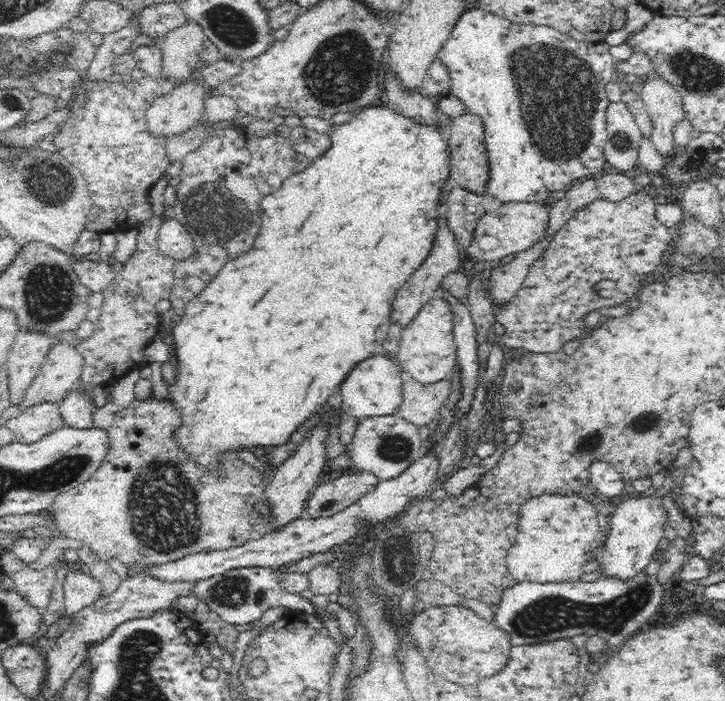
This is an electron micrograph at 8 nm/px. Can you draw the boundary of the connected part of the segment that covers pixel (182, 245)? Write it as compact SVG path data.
M174 216L161 219L157 232L157 247L175 260L188 258L195 251L195 241L191 233Z

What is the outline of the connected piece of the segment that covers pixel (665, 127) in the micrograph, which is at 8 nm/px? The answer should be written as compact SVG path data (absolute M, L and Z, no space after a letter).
M652 76L644 79L640 97L651 125L649 138L654 148L668 157L678 148L674 138L676 125L685 120L681 98L670 84Z

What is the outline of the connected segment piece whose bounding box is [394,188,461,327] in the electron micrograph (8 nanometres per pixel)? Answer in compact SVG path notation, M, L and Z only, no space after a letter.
M440 188L440 199L438 199L437 212L435 214L436 228L431 240L430 251L422 264L414 270L414 274L408 278L408 282L402 286L402 290L396 294L396 308L394 308L394 318L400 320L402 326L406 326L414 316L416 312L426 304L431 298L437 295L437 290L442 284L442 278L450 272L456 271L461 265L460 261L460 244L456 240L456 235L450 229L447 218L445 217L443 210L442 195L445 190Z

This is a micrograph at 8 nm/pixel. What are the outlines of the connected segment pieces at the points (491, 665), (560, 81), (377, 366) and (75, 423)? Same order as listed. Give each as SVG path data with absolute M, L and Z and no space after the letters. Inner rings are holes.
M461 605L427 606L411 621L410 638L418 641L428 665L452 682L472 683L500 672L510 660L512 639L496 622L488 622Z
M472 10L464 14L460 21L456 22L456 26L452 29L452 33L448 40L444 42L439 56L452 71L452 88L451 93L460 98L460 102L466 106L466 109L474 114L478 114L484 122L485 130L485 151L487 156L487 179L485 182L485 192L494 202L498 204L506 204L511 202L528 201L533 203L541 203L546 198L556 192L556 190L564 190L564 188L573 185L576 182L587 178L600 175L605 168L605 160L603 155L603 146L608 140L606 130L606 112L607 107L611 103L607 99L607 93L600 92L600 80L594 76L594 72L590 70L590 64L586 64L586 54L588 52L602 52L604 56L604 64L608 60L613 60L610 55L611 46L602 42L578 42L577 39L570 34L562 33L554 28L546 25L524 25L516 24L498 16L480 11ZM568 66L570 66L570 98L568 98Z
M372 356L364 362L360 362L356 368L349 372L342 390L342 410L356 417L388 416L396 415L403 401L403 382L406 379L402 370L394 360L386 356Z
M71 390L64 397L64 400L57 404L58 418L62 425L75 428L77 431L90 431L92 427L92 412L94 404L91 399L84 400L81 393Z

